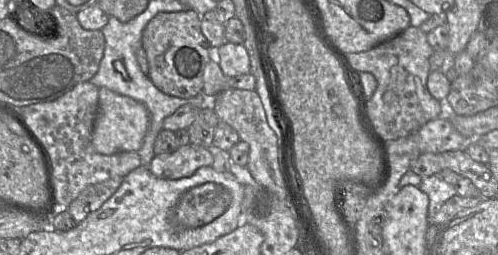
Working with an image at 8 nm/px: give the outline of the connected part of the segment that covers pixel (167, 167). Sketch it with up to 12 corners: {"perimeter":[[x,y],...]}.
{"perimeter":[[188,144],[148,168],[178,180],[211,166],[214,150]]}

